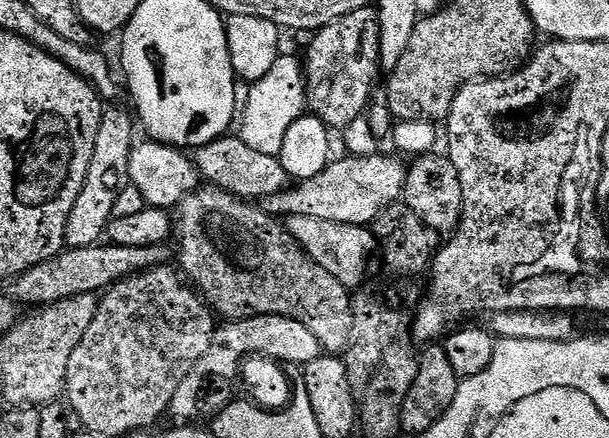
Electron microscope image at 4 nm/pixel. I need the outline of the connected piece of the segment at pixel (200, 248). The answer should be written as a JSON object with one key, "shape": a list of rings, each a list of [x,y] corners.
{"shape":[[[210,184],[194,190],[189,197],[183,197],[178,212],[180,214],[174,217],[174,241],[179,257],[181,253],[179,268],[183,276],[199,290],[205,302],[221,318],[224,316],[225,322],[266,315],[298,319],[298,323],[306,326],[314,334],[314,339],[318,339],[325,354],[343,354],[346,343],[350,343],[353,294],[338,283],[326,267],[318,267],[318,263],[310,259],[308,252],[289,235],[277,218],[269,215],[259,204]]]}

